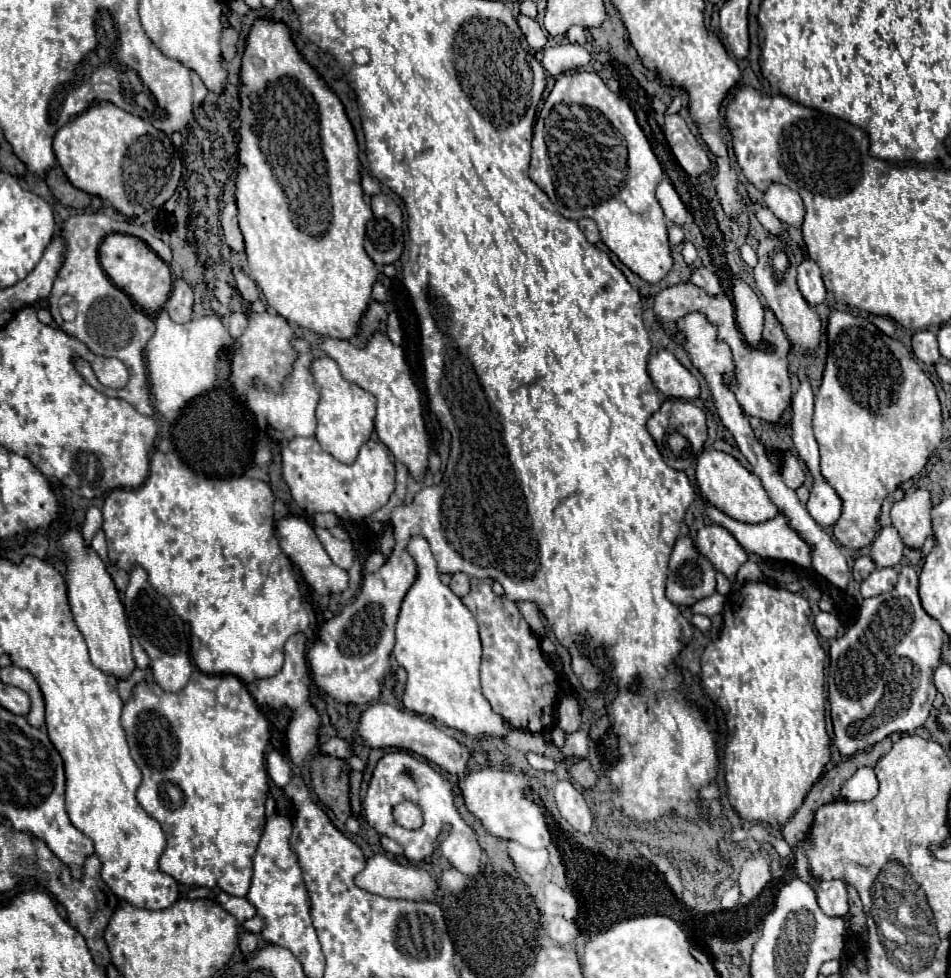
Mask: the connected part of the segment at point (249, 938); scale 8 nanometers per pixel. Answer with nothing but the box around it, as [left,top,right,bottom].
[240,934,258,954]

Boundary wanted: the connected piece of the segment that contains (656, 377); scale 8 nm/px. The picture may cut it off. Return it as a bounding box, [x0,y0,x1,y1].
[648,350,700,400]

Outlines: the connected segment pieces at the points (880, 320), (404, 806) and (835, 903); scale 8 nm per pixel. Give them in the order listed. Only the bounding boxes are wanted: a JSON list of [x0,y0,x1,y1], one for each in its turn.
[[872,316,894,336],[394,802,422,828],[816,880,848,916]]

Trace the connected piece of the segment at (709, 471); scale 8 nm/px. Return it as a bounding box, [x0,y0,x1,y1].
[696,450,778,524]

